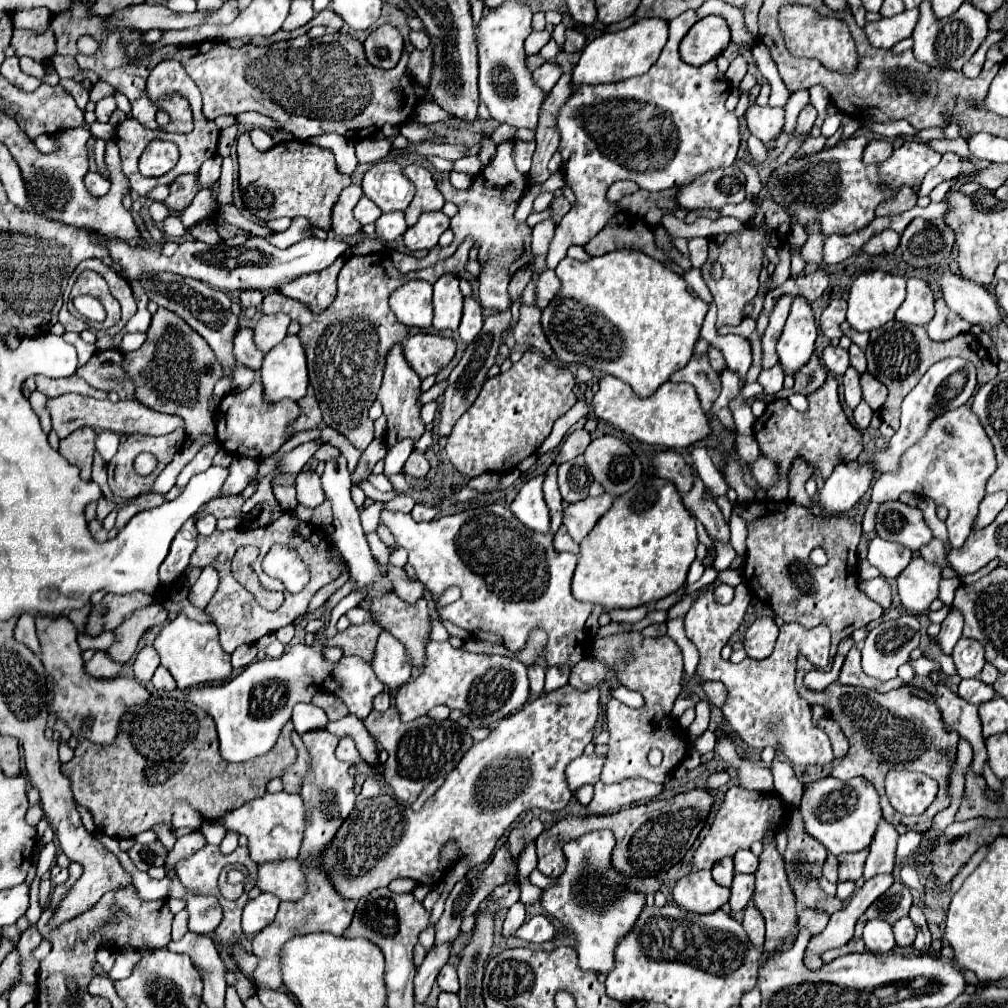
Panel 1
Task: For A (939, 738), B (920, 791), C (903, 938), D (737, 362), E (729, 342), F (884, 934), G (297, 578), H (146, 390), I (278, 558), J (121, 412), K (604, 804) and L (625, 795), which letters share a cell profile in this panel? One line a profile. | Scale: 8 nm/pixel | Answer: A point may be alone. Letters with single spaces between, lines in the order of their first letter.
A
B
C
D E
F
G I
H
J
K L

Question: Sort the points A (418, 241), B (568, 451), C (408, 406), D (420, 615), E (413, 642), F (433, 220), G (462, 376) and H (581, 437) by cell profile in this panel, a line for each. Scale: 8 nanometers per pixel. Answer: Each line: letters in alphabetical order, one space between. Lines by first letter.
A F
B H
C
D E
G

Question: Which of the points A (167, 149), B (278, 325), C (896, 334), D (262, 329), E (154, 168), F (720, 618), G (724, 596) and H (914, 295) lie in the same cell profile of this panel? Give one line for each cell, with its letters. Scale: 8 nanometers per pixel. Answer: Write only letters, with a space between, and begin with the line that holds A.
A E
B D
C
F
G
H

